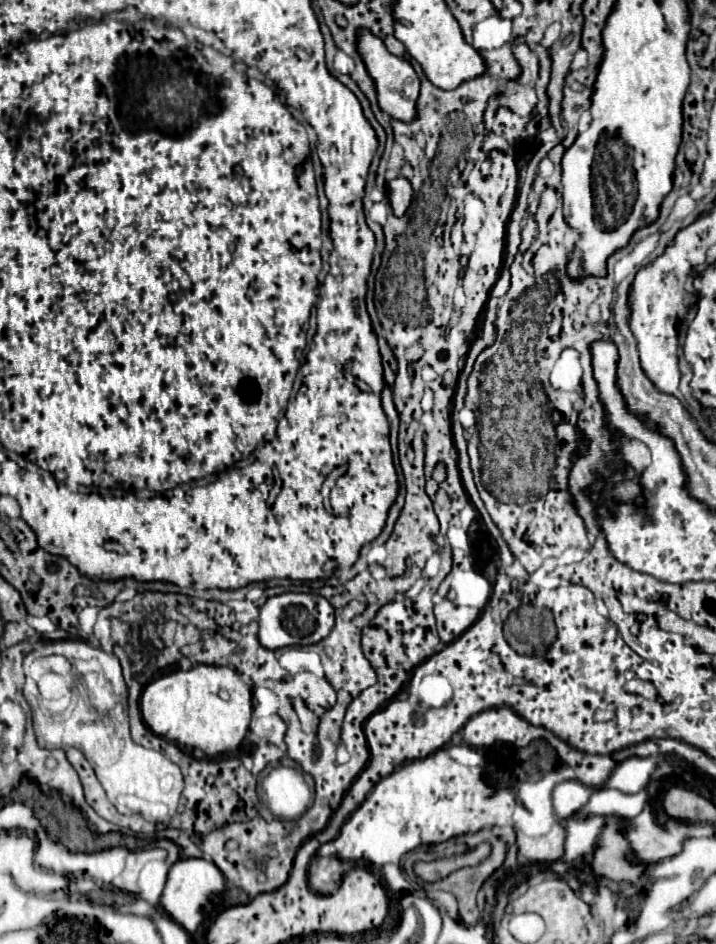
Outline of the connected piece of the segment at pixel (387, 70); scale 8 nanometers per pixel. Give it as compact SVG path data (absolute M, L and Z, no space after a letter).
M360 28L356 32L356 48L358 48L358 54L370 74L370 78L374 80L374 86L376 86L376 94L378 94L378 104L382 108L384 114L388 114L390 118L396 118L396 120L414 120L416 114L414 114L414 104L416 104L416 98L418 98L418 90L420 90L420 80L412 68L412 64L408 60L402 60L394 54L390 54L384 46L384 42L380 38L376 38L370 30L364 30Z

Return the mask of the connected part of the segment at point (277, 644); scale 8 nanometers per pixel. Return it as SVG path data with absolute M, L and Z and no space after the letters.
M286 592L286 594L268 598L266 604L260 608L258 638L260 638L260 644L270 650L276 650L282 646L306 646L326 638L332 626L334 626L334 608L324 596Z

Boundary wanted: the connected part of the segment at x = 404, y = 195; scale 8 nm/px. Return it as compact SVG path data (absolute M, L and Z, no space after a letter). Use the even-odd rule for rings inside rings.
M398 176L394 180L388 180L388 200L392 206L392 212L396 216L402 216L412 200L412 186L406 178Z

